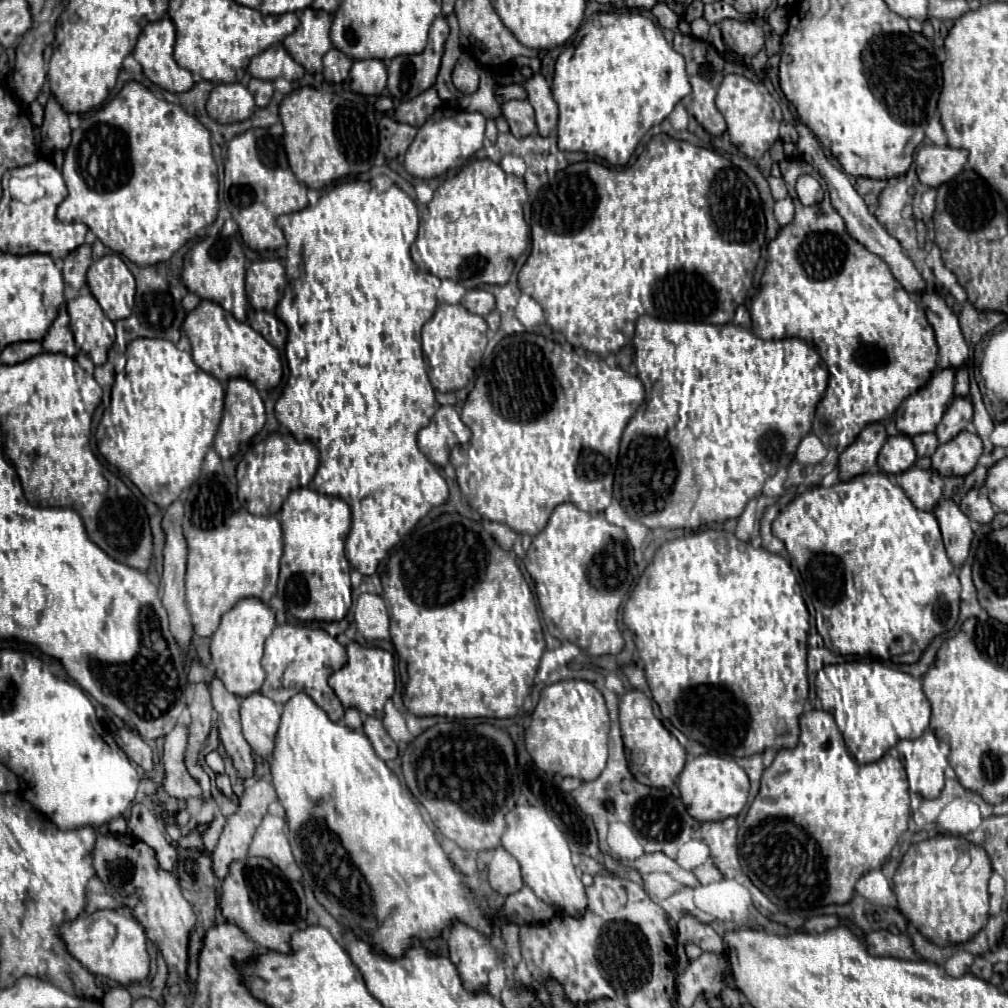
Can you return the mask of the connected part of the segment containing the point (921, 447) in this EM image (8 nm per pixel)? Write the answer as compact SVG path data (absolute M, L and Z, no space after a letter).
M923 433L923 435L915 435L913 439L913 447L917 451L917 457L931 457L937 449L937 437L935 433Z

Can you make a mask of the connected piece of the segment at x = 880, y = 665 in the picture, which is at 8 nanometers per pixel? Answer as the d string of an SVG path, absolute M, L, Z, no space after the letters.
M865 659L827 665L817 673L815 689L823 709L835 715L845 745L859 763L879 761L899 739L917 739L929 727L931 707L921 681L883 661Z

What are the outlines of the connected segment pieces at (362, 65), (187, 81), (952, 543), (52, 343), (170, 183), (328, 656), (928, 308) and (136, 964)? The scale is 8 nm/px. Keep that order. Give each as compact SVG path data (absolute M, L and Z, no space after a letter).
M379 59L353 61L351 67L351 89L361 95L381 95L387 81L385 63Z
M169 17L149 23L133 51L133 57L141 63L143 73L161 89L171 93L183 93L193 87L193 75L179 67L173 59L175 25Z
M951 499L941 501L935 507L935 517L939 521L943 543L951 563L955 567L961 567L969 555L971 541L973 541L973 529L969 517Z
M65 307L59 311L57 319L53 321L49 333L45 335L45 339L41 343L43 343L43 349L49 353L63 353L67 357L77 355L77 347L75 347L71 331L69 331L69 315L67 315Z
M135 81L127 83L111 103L103 105L97 111L89 111L87 115L81 115L81 127L73 131L73 141L71 141L69 149L65 151L63 179L67 183L69 195L59 205L57 219L63 221L63 223L73 223L73 221L85 223L105 247L109 247L115 253L127 257L131 263L135 263L139 267L149 267L149 265L167 261L179 247L183 247L189 239L194 239L199 230L211 225L215 221L217 209L219 209L217 165L215 165L215 159L213 159L213 153L211 153L211 135L209 135L209 131L195 117L187 115L181 105L173 105L173 103L167 103L165 99L155 97L147 87L143 87L141 83L135 83Z
M287 623L277 625L265 641L263 669L267 673L267 679L261 687L261 693L279 705L285 705L297 693L307 693L329 715L331 721L339 723L345 715L345 709L337 699L335 691L329 687L327 679L345 663L347 663L345 647L327 631Z
M923 293L921 305L927 313L931 327L935 329L935 337L939 345L939 367L941 369L963 367L969 361L969 347L963 339L959 321L953 315L953 311L935 293Z
M105 909L95 913L81 913L71 923L61 923L59 935L65 941L67 951L91 973L105 979L113 979L121 985L143 981L149 975L149 955L147 955L147 937L141 925L133 917L125 917L119 911Z

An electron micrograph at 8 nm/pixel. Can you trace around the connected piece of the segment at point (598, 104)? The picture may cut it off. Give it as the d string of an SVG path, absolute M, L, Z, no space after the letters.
M613 11L601 13L599 21L599 27L593 27L581 39L573 57L567 63L555 65L551 91L559 105L559 149L593 153L611 165L625 165L641 137L691 93L691 85L685 73L685 59L665 41L653 19L633 11Z

